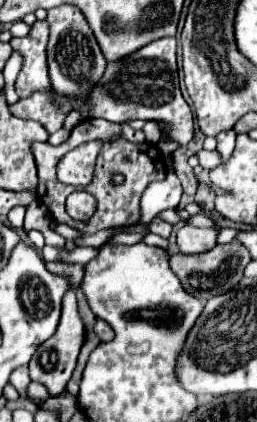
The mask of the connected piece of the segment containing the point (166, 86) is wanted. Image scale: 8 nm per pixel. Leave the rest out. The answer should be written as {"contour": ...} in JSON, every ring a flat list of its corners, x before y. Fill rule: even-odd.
{"contour":[[175,37,157,39,119,61,109,61,105,67,105,73,101,75,101,79,89,93,89,103,91,103,89,117,101,117,101,119,107,119,113,123,129,123,133,119,157,121,157,123,165,125,165,135,181,147,193,139,193,113,179,91,177,61,175,61]]}

